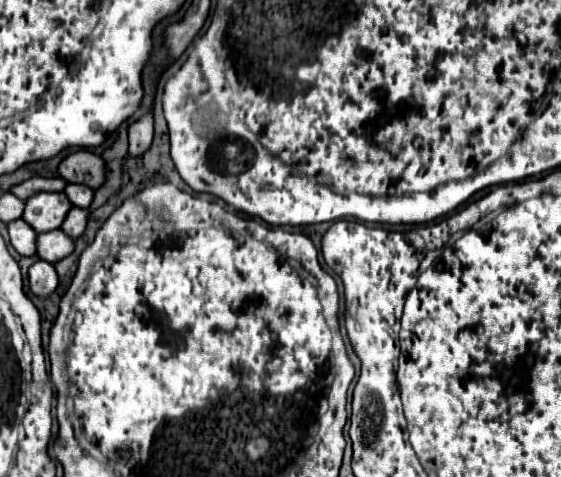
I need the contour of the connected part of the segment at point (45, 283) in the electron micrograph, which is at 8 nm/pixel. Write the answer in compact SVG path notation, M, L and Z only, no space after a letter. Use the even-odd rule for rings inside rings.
M35 260L29 268L29 290L39 298L47 298L57 288L57 272L53 264L45 260Z

